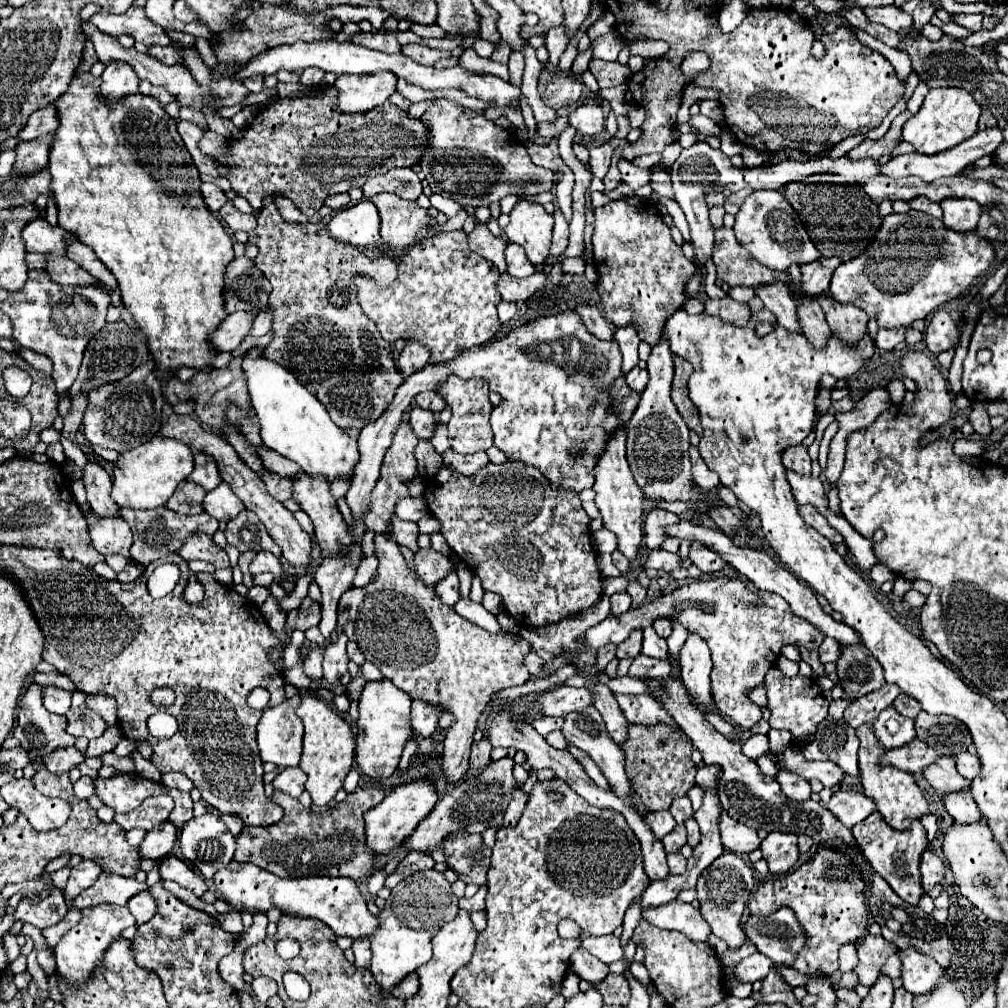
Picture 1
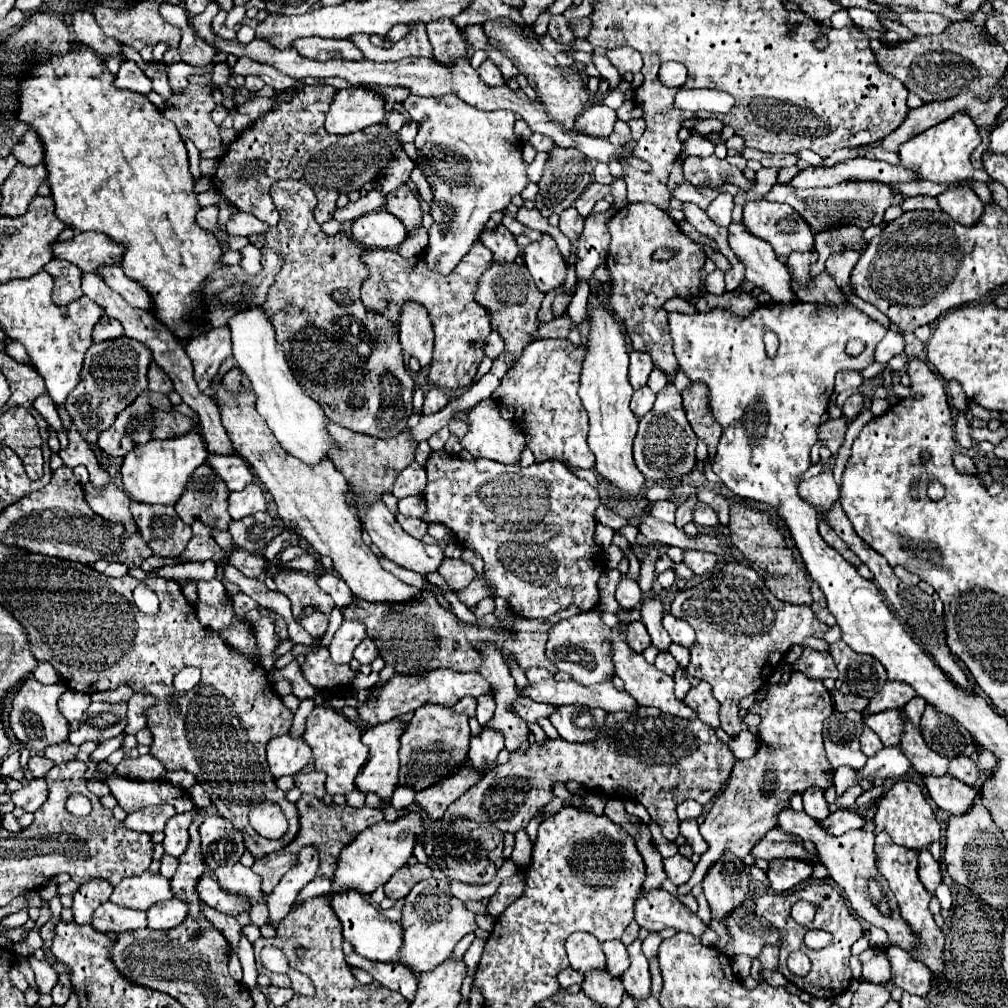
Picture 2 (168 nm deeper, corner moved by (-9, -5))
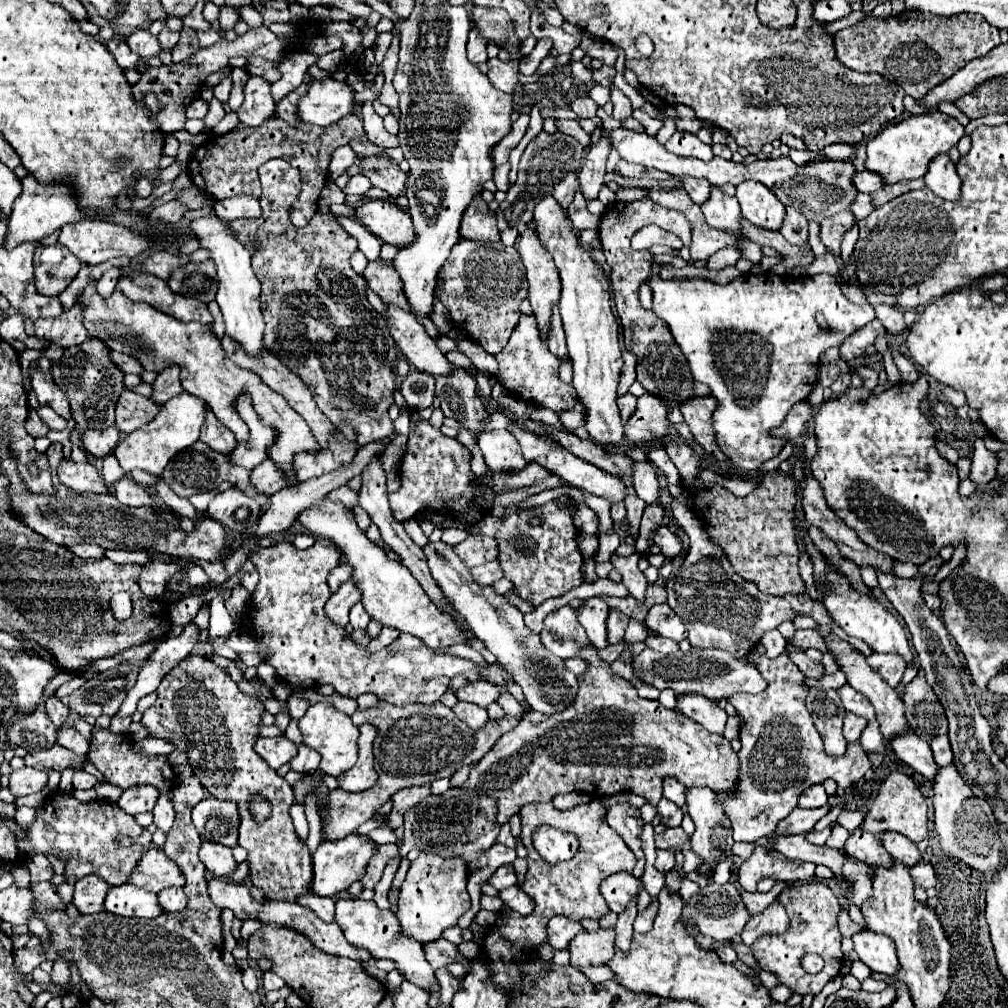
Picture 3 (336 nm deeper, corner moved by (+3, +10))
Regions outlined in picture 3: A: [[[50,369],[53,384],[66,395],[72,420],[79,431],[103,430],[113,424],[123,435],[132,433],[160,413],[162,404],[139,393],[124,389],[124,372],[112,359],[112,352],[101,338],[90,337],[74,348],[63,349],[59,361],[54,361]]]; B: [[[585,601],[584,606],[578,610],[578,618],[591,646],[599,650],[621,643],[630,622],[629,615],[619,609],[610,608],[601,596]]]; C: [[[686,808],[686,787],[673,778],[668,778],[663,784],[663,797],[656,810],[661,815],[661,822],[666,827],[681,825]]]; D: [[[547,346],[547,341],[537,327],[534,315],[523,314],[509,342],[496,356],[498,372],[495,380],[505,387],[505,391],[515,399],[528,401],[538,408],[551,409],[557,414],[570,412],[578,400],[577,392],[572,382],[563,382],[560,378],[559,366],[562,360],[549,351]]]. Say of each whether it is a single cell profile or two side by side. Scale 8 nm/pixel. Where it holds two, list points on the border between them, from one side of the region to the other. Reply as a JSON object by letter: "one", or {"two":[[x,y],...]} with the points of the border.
{"A":{"two":[[124,389],[117,397],[115,403],[114,423]]},"B":{"two":[[610,608],[607,618],[607,635],[611,644]]},"C":{"two":[[663,797],[669,798],[684,809]]},"D":"one"}

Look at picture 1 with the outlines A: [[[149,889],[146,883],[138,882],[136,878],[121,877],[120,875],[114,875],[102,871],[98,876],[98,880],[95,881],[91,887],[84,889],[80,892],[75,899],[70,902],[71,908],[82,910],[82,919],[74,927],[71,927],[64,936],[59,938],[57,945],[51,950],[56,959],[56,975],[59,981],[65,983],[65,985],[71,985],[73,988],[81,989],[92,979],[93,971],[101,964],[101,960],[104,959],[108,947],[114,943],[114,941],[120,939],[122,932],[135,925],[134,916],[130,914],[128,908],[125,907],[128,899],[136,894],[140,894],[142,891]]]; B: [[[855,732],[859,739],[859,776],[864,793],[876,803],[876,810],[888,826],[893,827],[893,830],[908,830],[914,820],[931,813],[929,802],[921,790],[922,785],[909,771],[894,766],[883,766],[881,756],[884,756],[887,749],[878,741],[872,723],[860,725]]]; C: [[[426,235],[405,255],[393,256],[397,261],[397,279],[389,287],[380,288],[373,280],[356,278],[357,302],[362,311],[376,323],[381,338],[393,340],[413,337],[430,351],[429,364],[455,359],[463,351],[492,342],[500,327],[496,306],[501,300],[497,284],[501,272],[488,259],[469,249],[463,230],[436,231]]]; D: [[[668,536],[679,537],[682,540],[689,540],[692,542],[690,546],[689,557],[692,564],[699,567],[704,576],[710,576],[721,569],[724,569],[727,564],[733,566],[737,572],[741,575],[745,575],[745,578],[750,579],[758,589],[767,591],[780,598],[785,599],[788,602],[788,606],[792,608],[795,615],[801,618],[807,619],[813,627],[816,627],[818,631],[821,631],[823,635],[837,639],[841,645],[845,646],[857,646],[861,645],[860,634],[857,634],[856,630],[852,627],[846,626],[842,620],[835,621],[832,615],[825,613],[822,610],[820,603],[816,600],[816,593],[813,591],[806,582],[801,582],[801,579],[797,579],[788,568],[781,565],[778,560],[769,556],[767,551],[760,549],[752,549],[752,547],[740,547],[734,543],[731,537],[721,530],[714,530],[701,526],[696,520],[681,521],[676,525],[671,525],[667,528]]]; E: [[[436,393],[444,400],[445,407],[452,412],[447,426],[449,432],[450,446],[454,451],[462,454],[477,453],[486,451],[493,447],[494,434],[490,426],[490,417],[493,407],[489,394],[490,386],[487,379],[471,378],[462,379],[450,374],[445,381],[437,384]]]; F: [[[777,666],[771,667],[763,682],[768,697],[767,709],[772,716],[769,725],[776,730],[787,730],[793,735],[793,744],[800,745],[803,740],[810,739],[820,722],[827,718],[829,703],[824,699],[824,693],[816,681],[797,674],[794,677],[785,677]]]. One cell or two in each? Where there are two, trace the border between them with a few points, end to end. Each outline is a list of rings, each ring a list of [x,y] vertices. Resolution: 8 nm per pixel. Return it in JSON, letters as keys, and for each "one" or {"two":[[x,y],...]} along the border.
{"A":{"two":[[124,906],[100,903],[86,906],[82,910]]},"B":"one","C":"one","D":{"two":[[692,542],[701,542],[727,563]]},"E":"one","F":"one"}

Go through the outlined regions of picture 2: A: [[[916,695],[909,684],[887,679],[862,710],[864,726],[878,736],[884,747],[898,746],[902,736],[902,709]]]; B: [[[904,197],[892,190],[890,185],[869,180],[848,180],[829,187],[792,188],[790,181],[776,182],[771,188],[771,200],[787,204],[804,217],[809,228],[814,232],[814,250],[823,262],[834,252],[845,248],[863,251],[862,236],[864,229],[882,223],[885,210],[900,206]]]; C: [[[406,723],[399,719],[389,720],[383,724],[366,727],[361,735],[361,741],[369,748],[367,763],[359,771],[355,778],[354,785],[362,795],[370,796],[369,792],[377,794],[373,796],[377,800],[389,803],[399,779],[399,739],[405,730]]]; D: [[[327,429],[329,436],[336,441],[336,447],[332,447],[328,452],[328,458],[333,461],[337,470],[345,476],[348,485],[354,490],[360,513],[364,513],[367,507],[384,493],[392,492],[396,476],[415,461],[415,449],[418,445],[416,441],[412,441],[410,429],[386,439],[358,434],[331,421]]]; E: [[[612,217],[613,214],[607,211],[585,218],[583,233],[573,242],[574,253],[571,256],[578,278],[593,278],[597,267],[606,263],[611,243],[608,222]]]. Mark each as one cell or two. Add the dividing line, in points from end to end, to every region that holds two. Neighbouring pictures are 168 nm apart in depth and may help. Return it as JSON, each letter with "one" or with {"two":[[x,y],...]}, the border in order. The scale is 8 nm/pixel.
{"A":{"two":[[901,711],[890,708],[864,715]]},"B":{"two":[[863,229],[856,225],[838,226],[820,231],[814,235]]},"C":"one","D":"one","E":"one"}

